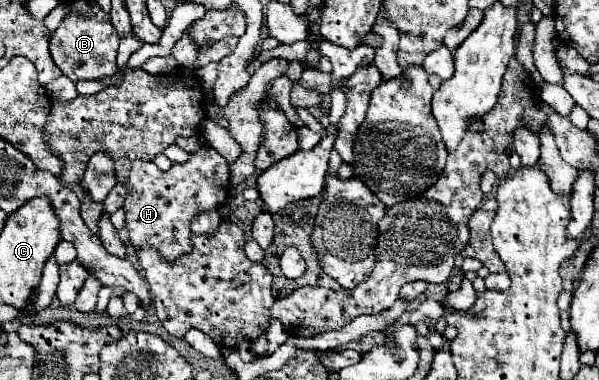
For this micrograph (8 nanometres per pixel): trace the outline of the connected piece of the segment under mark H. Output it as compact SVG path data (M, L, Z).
M201 146L197 152L189 154L189 160L183 164L173 164L171 170L161 172L153 162L145 162L145 160L135 160L129 172L129 196L123 204L125 210L125 222L127 222L127 230L129 230L129 242L131 246L137 250L139 246L155 246L155 250L159 250L159 254L163 254L163 258L167 258L169 262L175 262L175 258L189 254L191 252L191 230L189 224L195 218L195 214L203 214L209 210L219 210L219 206L225 204L225 200L229 198L229 162L211 146Z

